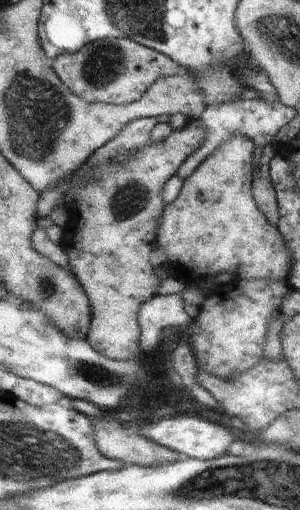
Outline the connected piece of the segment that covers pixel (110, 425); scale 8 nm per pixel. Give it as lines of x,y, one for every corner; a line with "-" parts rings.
101,419
94,423
99,451
112,460
138,466
170,464
183,455
152,442
142,436
135,424
124,425
115,419

